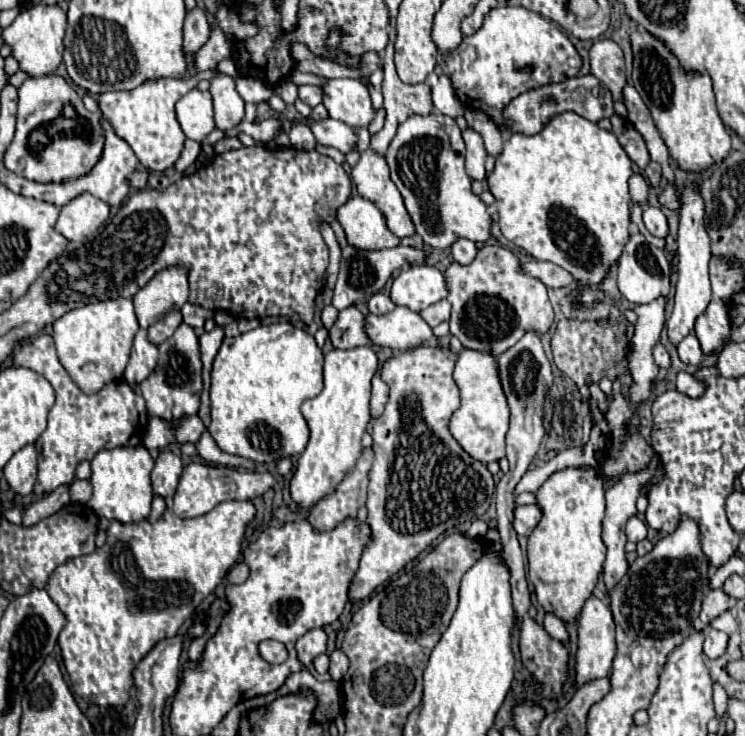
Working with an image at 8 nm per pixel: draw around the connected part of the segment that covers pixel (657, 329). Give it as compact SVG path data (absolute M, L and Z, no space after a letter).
M660 296L648 304L640 304L634 308L638 320L634 324L634 336L630 340L632 344L632 350L628 354L628 370L630 370L630 378L632 378L632 384L628 388L628 400L634 402L634 404L644 404L650 394L652 394L652 388L654 388L654 382L656 382L656 376L658 376L658 366L652 358L652 350L654 346L658 344L658 338L660 338L660 332L662 332L662 326L664 326L664 310L666 310L666 304L668 304L668 298L666 296Z

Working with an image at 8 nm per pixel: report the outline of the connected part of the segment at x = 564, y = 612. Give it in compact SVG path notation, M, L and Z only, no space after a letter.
M564 468L550 474L534 494L542 510L542 520L528 536L528 574L544 610L572 622L592 596L606 556L606 546L602 546L600 536L604 480L594 468Z

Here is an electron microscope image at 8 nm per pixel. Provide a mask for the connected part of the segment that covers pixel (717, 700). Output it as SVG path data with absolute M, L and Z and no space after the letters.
M713 684L713 702L716 706L716 712L718 712L718 718L720 718L728 706L728 696L720 684Z

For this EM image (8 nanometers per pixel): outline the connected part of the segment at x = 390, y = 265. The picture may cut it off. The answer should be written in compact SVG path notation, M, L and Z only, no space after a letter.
M352 246L342 248L342 262L340 262L340 274L336 280L336 288L334 288L334 300L332 306L336 310L344 310L348 306L352 306L358 300L370 298L372 294L376 294L378 290L384 288L386 280L392 276L394 270L402 268L404 264L414 264L414 262L424 262L430 256L428 250L418 250L412 246L396 246L396 248L388 248L388 250L356 250Z

